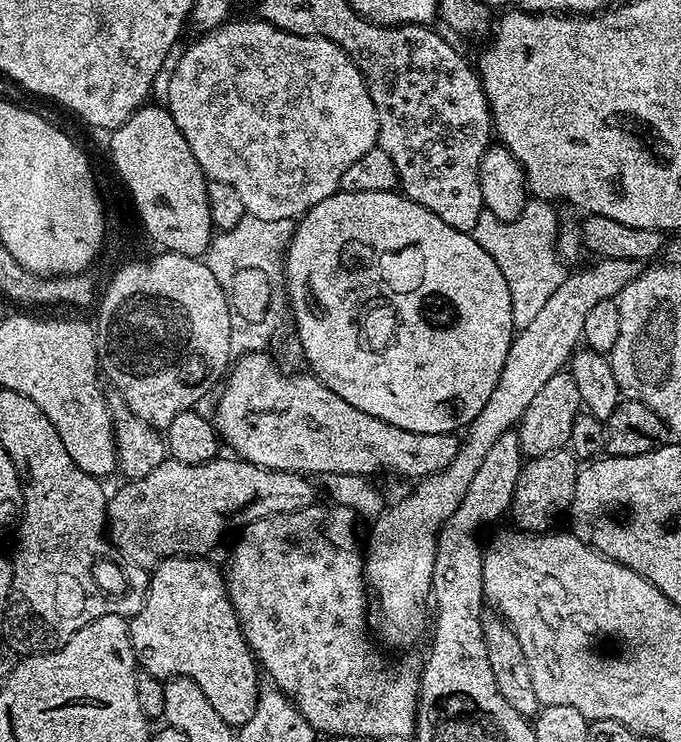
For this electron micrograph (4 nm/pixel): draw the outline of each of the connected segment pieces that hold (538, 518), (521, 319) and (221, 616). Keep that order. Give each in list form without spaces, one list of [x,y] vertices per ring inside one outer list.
[[[561,450],[525,459],[516,483],[510,517],[521,532],[543,534],[553,527],[560,515],[567,513],[574,498],[574,482],[578,471],[578,461],[571,451]]]
[[[529,199],[522,215],[514,222],[500,221],[486,210],[471,231],[475,241],[498,263],[510,291],[512,324],[518,330],[530,326],[566,275],[563,259],[558,252],[560,216],[553,208],[549,201]]]
[[[171,556],[169,560],[161,560],[155,568],[151,569],[148,578],[148,593],[146,594],[146,602],[142,606],[142,610],[138,610],[136,616],[128,620],[128,629],[130,630],[130,646],[134,650],[134,658],[137,665],[143,666],[147,671],[159,674],[164,678],[173,676],[190,676],[192,680],[200,687],[202,694],[206,694],[206,698],[210,698],[210,706],[214,706],[214,710],[218,710],[218,714],[228,724],[239,726],[250,722],[250,718],[254,718],[254,710],[258,706],[258,698],[262,691],[261,673],[258,671],[256,657],[252,655],[252,651],[248,649],[248,643],[244,637],[244,631],[240,628],[240,619],[236,617],[234,606],[228,597],[228,589],[226,587],[225,577],[211,564],[211,559],[197,558],[195,556]]]

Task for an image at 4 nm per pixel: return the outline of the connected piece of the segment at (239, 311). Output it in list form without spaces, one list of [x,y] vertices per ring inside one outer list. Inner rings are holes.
[[[245,214],[234,230],[217,231],[202,257],[210,274],[218,278],[218,286],[222,286],[222,294],[226,294],[226,302],[230,306],[233,353],[265,351],[269,347],[267,344],[276,336],[276,324],[286,320],[282,257],[292,238],[293,227],[291,220],[266,222],[266,218]],[[271,312],[273,321],[268,320]]]

